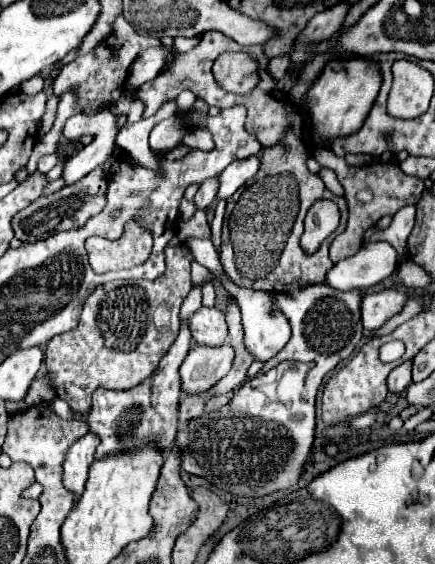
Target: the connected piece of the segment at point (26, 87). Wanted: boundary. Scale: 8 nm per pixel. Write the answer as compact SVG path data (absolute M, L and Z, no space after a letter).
M34 76L34 78L30 78L28 82L24 82L24 84L20 86L20 90L26 92L26 94L38 94L42 88L44 88L42 76Z

